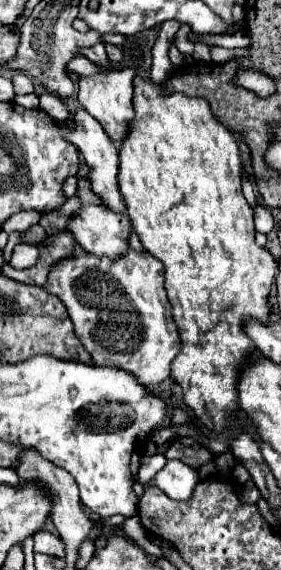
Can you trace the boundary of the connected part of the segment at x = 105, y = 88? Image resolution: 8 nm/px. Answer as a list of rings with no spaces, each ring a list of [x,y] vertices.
[[[80,54],[76,58],[70,60],[68,64],[68,72],[78,74],[78,100],[80,104],[104,126],[104,130],[108,132],[108,136],[114,142],[120,142],[124,138],[124,132],[128,130],[128,120],[134,116],[132,110],[132,78],[136,76],[138,66],[128,66],[120,72],[108,72],[108,70],[100,70],[92,60],[82,58]]]

